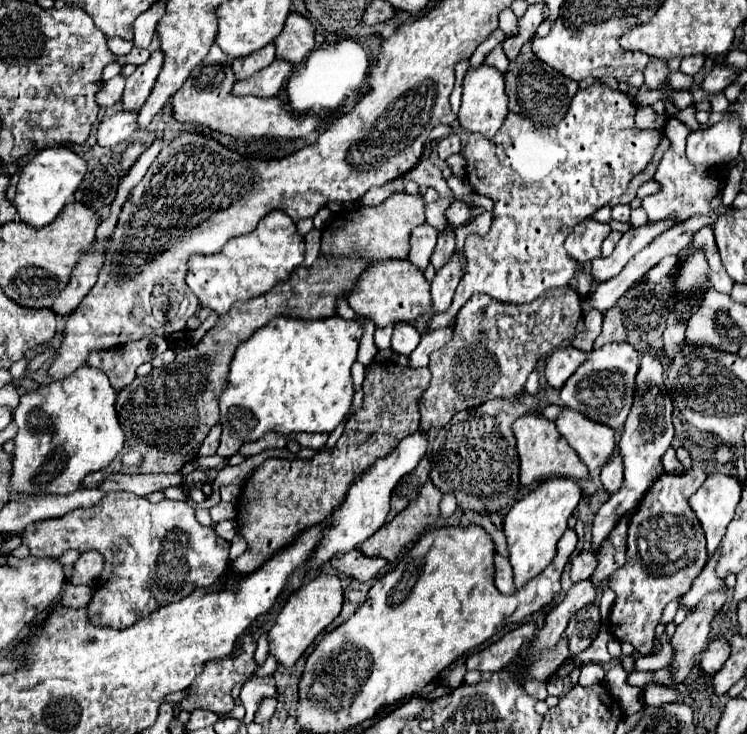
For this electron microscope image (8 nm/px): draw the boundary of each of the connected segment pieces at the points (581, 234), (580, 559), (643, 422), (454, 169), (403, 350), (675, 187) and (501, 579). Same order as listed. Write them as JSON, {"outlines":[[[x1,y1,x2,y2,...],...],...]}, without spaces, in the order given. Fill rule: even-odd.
{"outlines":[[[586,219,574,227,564,247,568,255,574,261,578,261,578,267,584,267,584,263,600,257,600,247,602,247,602,241,608,237,608,233,610,233,608,225]],[[582,551,574,561,572,561,572,583,578,583,586,577,590,577,594,573,598,565,598,559,596,559,596,553,594,551]],[[644,351,640,355,640,367,638,367,638,377,636,377,636,389,634,389,634,403,630,407,630,413,626,417,622,437,620,437,620,453,624,459,624,483,622,487,610,495,610,499,600,507,596,513,596,519,592,523,592,545,594,551,596,547,608,537,608,533,616,527,616,521,638,507,640,497,646,495,654,479,658,479,664,473,662,467,662,455,670,447,674,437,674,427,672,427,672,401,666,393,664,387,664,369,658,357,652,353]],[[461,153,454,154,447,159,447,164,453,175,463,178,466,174,466,160]],[[396,323,392,335,392,351,398,355,410,355,420,343,420,333,410,323]],[[670,119,664,127,664,135,670,139,670,149,664,153,662,161,658,163,654,179,660,185,660,191,644,197,642,207,648,213,648,223,670,219,674,223,684,223,694,215,712,215,716,213,722,217,726,207,722,205,722,193,726,183,726,169,724,167,708,167,708,165,692,165,684,153,686,137,692,133,688,125,678,119]],[[496,555,496,587,500,593,516,593,516,585,514,585,514,571,512,571,512,565,506,557,502,555]]]}

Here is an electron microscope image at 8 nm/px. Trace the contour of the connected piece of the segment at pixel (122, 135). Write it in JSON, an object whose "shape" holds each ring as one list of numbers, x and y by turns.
{"shape":[[114,113,112,117,100,121,98,125,98,145,112,147,116,143,128,141,136,133,136,115,138,113]]}

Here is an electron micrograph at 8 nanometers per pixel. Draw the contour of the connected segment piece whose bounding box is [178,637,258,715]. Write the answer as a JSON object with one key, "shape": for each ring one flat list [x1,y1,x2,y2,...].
{"shape":[[246,637,246,645,242,645,242,653,238,653,238,657,226,657,222,661,210,661,210,665,206,665,206,669,194,679,194,685,190,687,192,689,192,695,188,695,184,701,180,701,178,705,186,711,190,709,196,709,196,707,202,707,206,711,212,711,212,713,230,713,234,709,234,699,230,695,232,687,238,683,238,681,248,681,254,677,258,665,254,661,254,651,256,651,256,643,252,637]]}

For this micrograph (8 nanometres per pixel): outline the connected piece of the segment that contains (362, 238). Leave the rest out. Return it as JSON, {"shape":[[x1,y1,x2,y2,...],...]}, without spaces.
{"shape":[[398,193,384,205,374,209,356,209,344,223,334,225,334,217,322,231,322,255,332,257,362,257,366,261,378,259,406,259,410,251,410,231,424,223,424,199,422,195]]}

